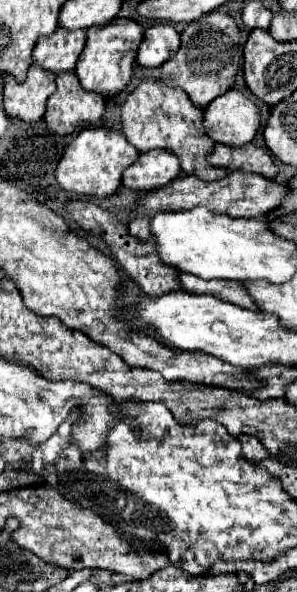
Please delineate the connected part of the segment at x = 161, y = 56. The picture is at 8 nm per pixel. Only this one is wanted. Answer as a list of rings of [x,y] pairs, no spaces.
[[[157,22],[151,28],[147,28],[145,38],[137,52],[137,62],[145,68],[161,66],[167,62],[181,46],[181,36],[171,24]]]

